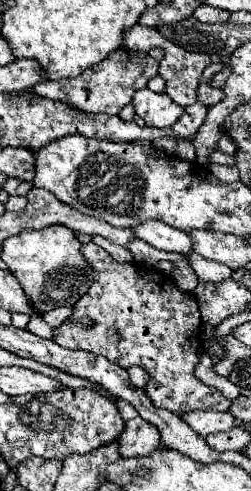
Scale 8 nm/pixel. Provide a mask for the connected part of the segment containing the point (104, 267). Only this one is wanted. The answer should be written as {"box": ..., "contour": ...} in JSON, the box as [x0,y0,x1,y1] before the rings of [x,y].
{"box":[55,241,231,415],"contour":[[[93,241],[83,245],[85,259],[95,269],[95,283],[73,307],[73,315],[57,329],[55,343],[65,349],[83,349],[95,355],[107,357],[111,363],[119,367],[139,365],[149,373],[149,383],[145,385],[147,395],[155,403],[155,407],[163,407],[171,413],[185,415],[187,411],[229,411],[231,401],[223,397],[215,387],[207,387],[195,377],[195,367],[201,359],[201,315],[195,303],[195,295],[179,291],[175,281],[165,273],[141,265],[141,263],[115,263],[107,251],[103,251]]]}

